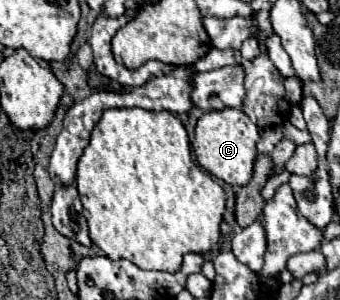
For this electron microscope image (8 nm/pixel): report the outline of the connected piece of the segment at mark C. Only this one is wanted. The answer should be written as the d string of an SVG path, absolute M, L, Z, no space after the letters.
M227 107L219 111L209 111L197 121L193 151L197 163L213 177L225 181L231 187L243 187L249 183L249 177L253 177L253 165L257 159L257 141L259 141L257 125L253 125L243 111Z

